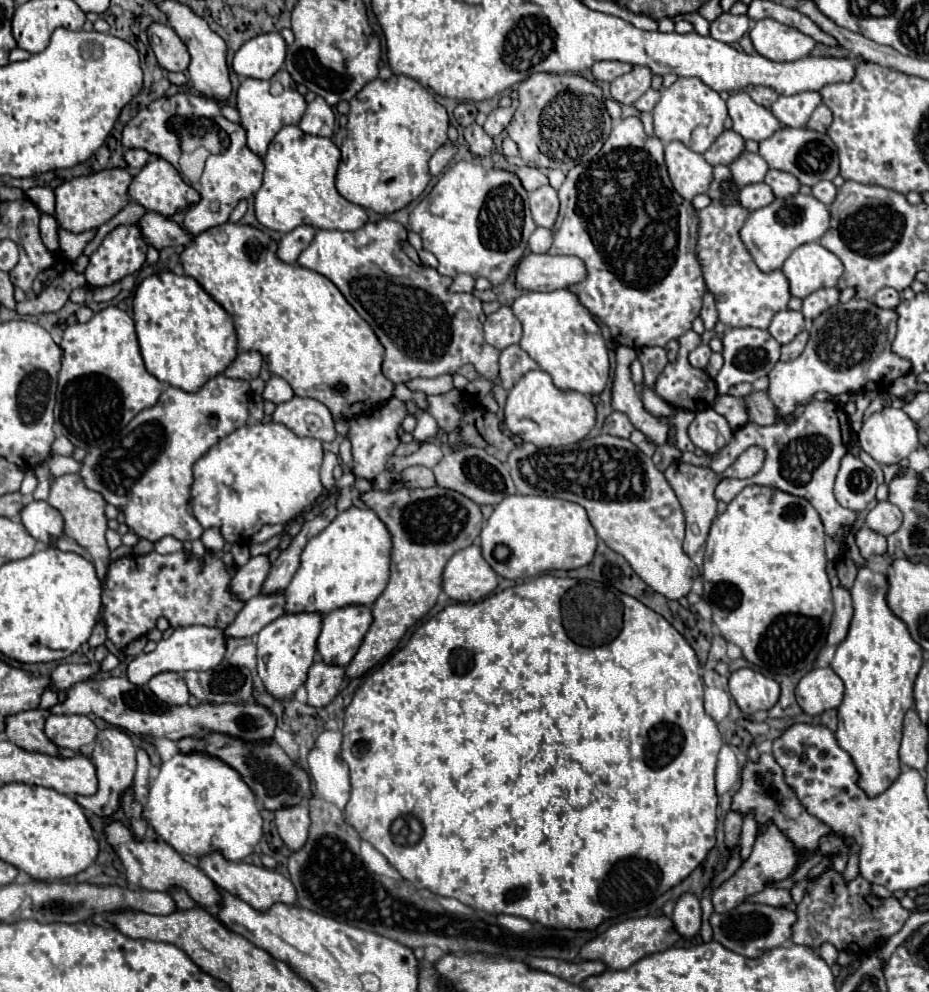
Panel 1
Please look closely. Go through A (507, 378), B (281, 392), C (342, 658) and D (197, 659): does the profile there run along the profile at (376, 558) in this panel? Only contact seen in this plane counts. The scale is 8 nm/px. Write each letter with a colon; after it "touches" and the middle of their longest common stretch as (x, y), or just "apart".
A: apart
B: apart
C: touches (347, 605)
D: apart

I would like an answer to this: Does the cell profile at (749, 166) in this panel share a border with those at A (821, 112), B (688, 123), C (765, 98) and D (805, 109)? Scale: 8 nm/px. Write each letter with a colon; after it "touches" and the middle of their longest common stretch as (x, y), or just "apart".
A: apart
B: apart
C: apart
D: apart

